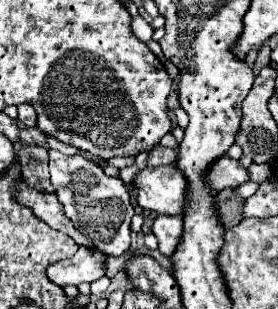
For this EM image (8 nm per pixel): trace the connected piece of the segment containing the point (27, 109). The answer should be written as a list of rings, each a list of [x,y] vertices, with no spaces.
[[[24,103],[24,105],[18,105],[18,121],[26,127],[34,127],[36,125],[36,111],[32,105]]]

